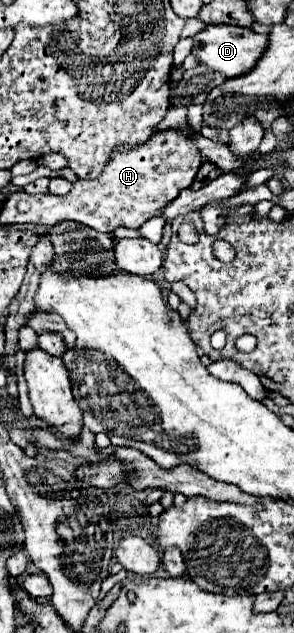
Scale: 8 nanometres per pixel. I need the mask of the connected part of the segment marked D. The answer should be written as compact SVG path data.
M208 26L204 32L194 36L194 42L196 46L192 48L192 54L198 56L200 64L214 68L228 78L238 78L250 72L256 66L258 58L264 54L268 46L268 28L264 32L256 32L252 28L240 26Z

